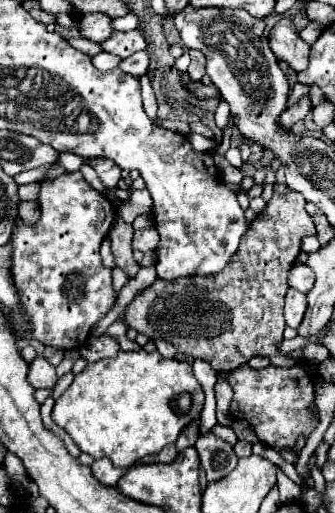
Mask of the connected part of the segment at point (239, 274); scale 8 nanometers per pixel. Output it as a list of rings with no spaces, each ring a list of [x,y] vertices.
[[[274,184],[274,194],[266,202],[264,210],[250,222],[248,232],[242,236],[240,246],[228,266],[212,276],[190,276],[178,280],[160,280],[156,278],[152,286],[144,288],[134,296],[126,306],[124,320],[130,328],[136,328],[140,334],[146,334],[150,340],[166,340],[176,346],[178,352],[200,358],[212,364],[214,370],[226,372],[234,370],[240,364],[246,364],[252,356],[268,356],[276,366],[294,366],[304,358],[302,352],[292,352],[282,356],[276,352],[276,344],[282,342],[282,332],[286,328],[282,308],[284,296],[288,290],[288,270],[300,254],[300,244],[306,236],[316,236],[312,218],[304,210],[304,200],[300,192],[290,190],[284,184]]]

